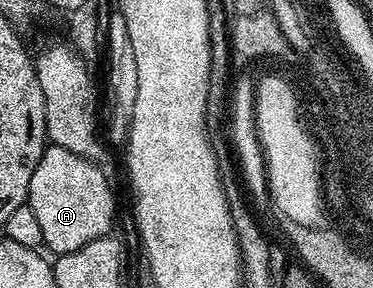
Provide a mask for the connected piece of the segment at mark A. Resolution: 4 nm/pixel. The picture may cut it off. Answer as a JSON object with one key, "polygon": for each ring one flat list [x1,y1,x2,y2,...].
{"polygon":[[46,144,35,175,31,175,27,203,43,230,43,246,53,255,79,251,79,247,87,247,114,227,119,206,113,202,113,189,101,167,98,162,75,155,75,151,67,151,67,147]]}

